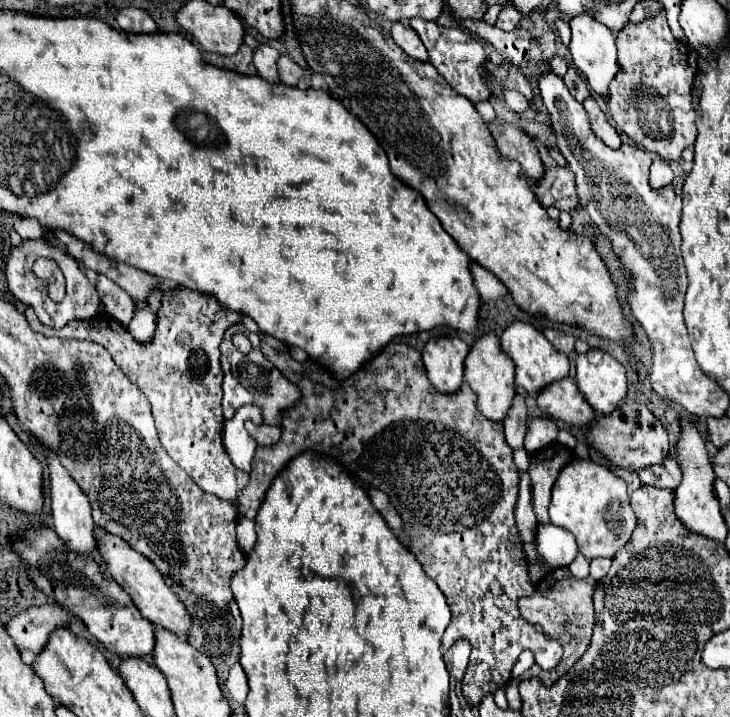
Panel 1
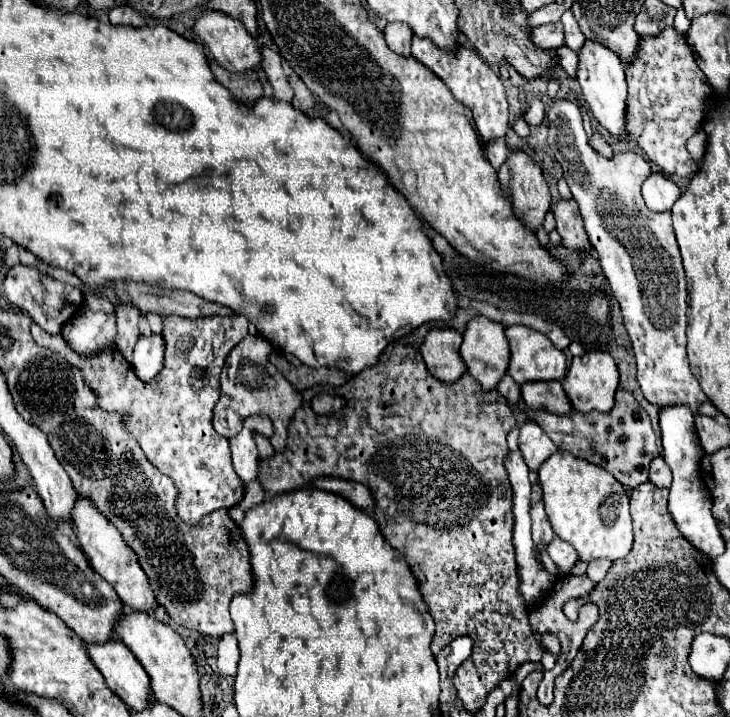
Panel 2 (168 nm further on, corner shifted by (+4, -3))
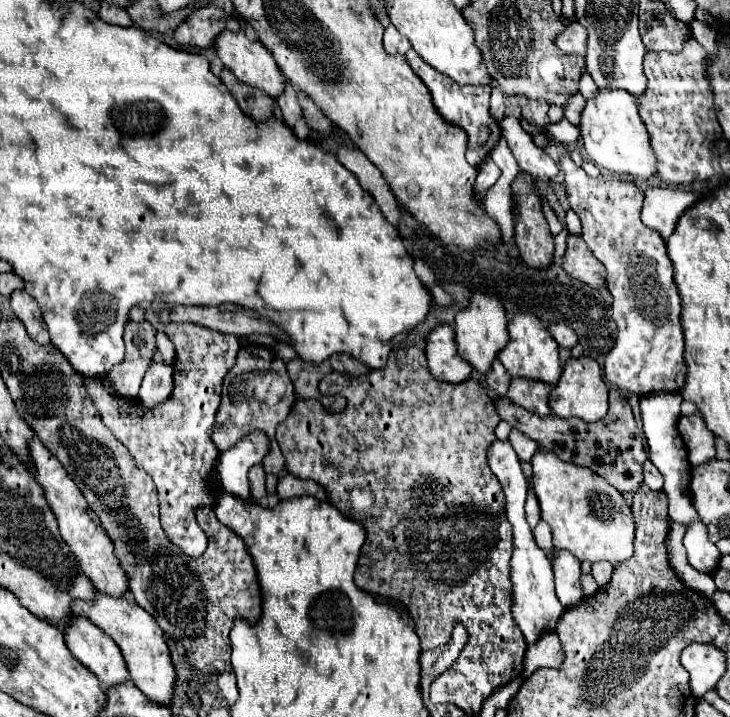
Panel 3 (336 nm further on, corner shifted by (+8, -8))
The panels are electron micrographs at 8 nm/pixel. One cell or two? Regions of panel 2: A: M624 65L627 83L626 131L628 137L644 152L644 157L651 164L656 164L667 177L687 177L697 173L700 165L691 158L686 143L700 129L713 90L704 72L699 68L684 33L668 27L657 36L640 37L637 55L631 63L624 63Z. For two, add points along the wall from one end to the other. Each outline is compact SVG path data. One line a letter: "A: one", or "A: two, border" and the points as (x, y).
A: one

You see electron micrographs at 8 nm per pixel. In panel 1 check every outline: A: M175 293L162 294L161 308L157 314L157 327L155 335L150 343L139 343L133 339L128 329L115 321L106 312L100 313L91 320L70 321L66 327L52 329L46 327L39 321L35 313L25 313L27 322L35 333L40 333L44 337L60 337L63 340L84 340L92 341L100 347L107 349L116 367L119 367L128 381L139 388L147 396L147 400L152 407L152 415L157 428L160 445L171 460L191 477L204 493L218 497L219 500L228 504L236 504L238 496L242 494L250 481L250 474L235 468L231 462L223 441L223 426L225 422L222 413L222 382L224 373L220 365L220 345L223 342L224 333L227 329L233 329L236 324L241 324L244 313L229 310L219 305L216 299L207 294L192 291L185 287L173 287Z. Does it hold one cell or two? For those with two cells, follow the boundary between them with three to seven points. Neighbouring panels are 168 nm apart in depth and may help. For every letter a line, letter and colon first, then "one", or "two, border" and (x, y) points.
A: one

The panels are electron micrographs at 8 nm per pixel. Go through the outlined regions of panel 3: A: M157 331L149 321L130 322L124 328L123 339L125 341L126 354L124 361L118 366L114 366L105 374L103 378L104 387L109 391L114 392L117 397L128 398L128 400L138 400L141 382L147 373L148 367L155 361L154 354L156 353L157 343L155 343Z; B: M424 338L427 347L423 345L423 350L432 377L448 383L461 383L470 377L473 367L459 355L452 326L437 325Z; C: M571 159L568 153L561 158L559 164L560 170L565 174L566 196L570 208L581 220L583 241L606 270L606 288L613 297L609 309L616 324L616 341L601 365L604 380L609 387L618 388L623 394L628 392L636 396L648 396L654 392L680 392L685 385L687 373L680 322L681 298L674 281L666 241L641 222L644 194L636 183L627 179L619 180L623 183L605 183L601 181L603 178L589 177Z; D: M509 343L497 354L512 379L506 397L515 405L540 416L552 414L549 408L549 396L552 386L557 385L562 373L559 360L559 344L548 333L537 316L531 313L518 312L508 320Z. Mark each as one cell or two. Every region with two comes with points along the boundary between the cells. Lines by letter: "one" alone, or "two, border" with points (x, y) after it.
A: one
B: one
C: one
D: two, border (512, 378), (516, 376), (526, 377), (547, 382), (551, 386)

